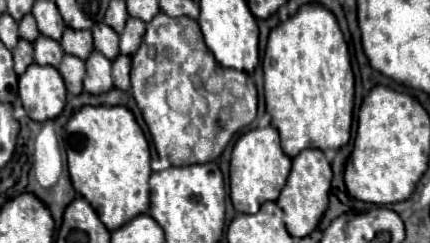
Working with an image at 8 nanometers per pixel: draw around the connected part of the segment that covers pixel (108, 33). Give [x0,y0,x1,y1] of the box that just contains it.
[91,23,119,61]

